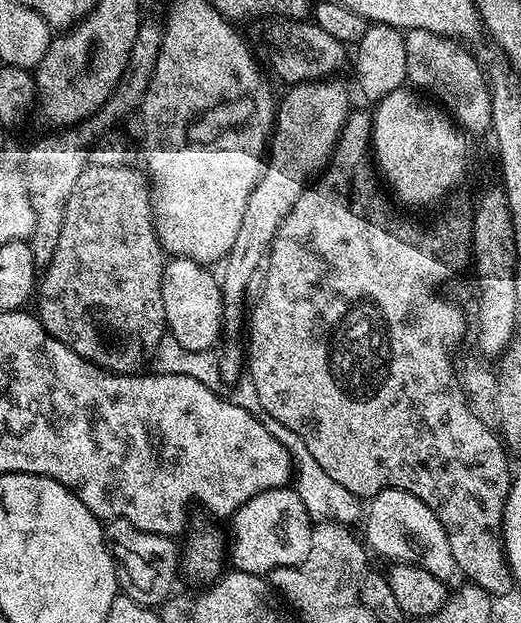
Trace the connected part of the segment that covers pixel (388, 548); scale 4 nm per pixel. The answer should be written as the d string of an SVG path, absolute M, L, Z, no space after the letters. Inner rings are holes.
M385 487L371 496L369 503L372 504L366 507L368 527L380 534L376 547L382 554L389 555L389 560L415 563L445 581L457 574L454 553L450 553L450 541L446 537L446 529L442 529L442 521L438 521L436 514L425 503L418 501L414 493Z

